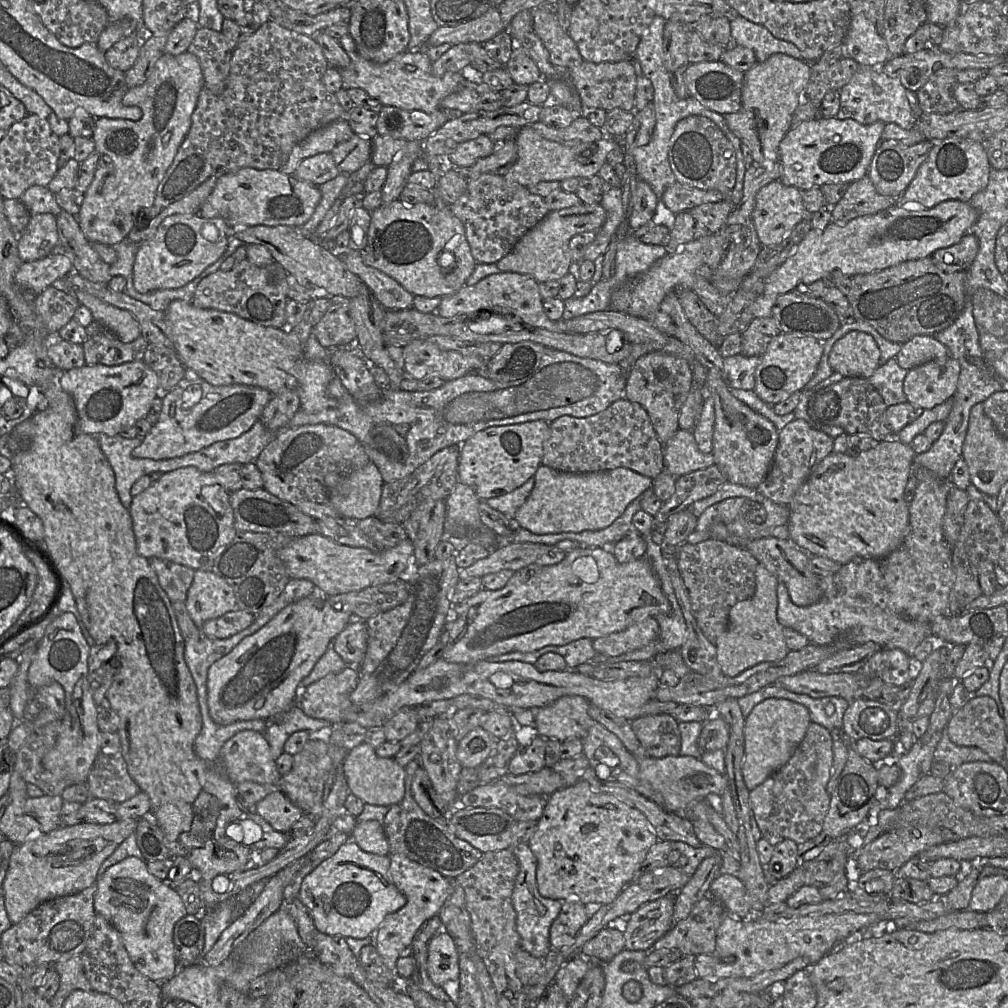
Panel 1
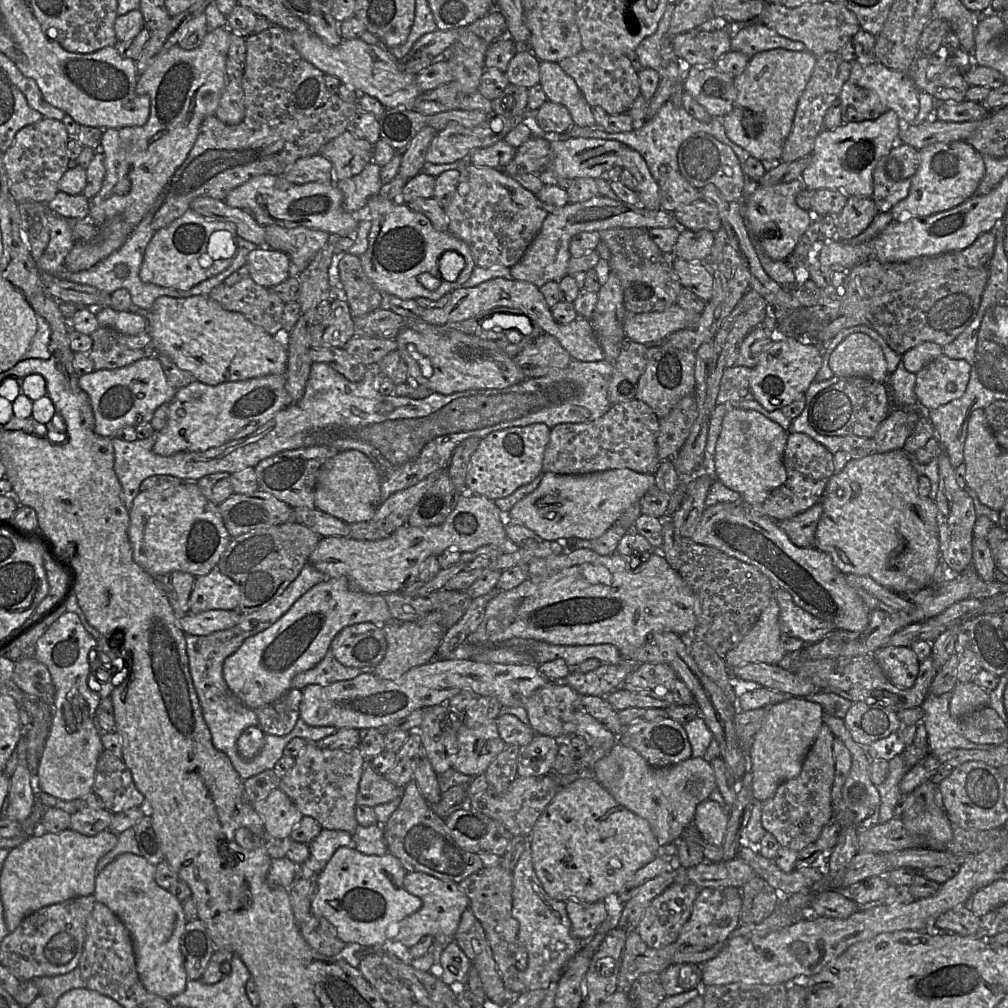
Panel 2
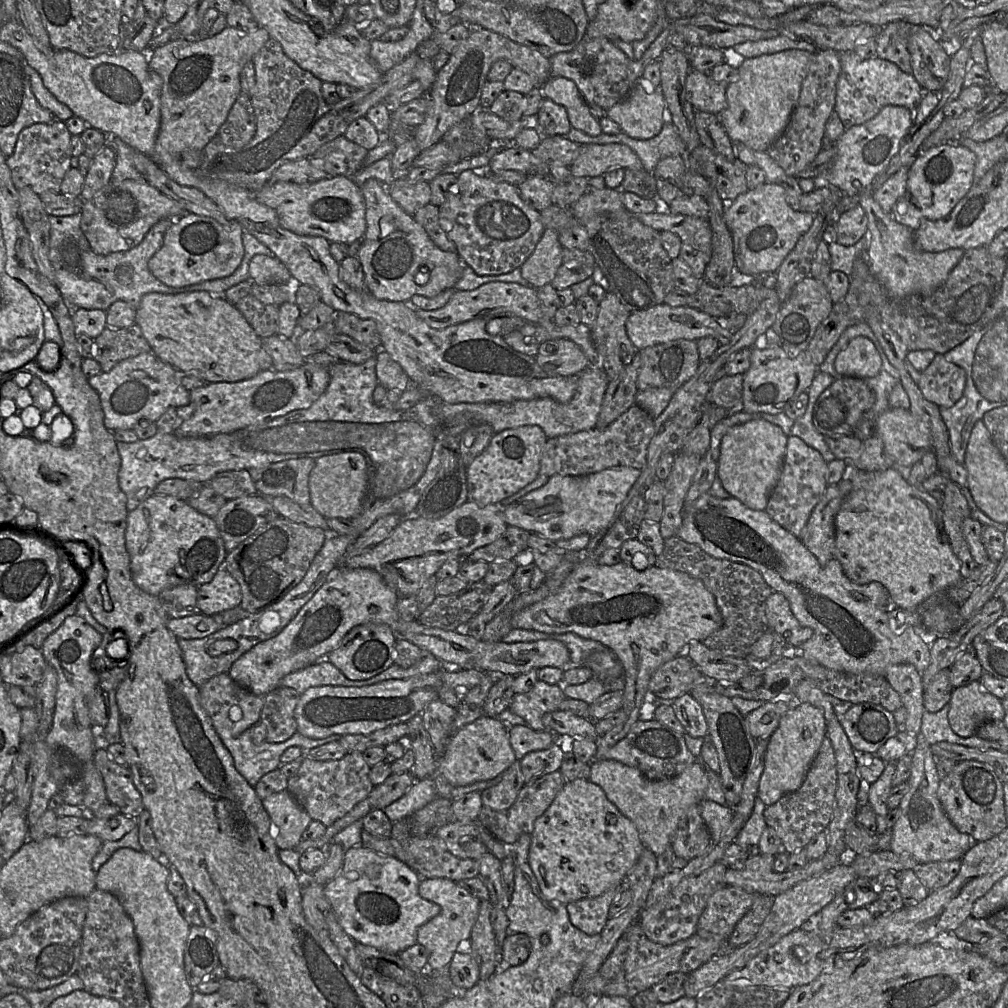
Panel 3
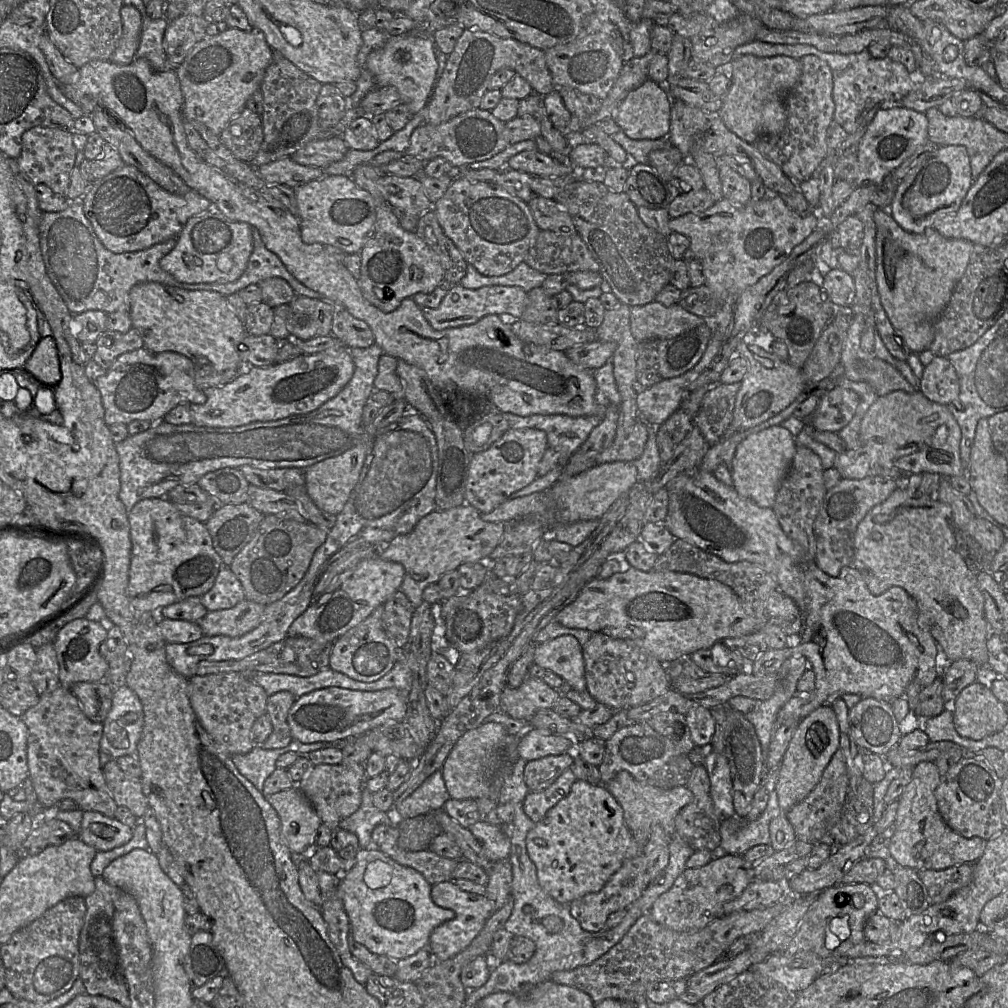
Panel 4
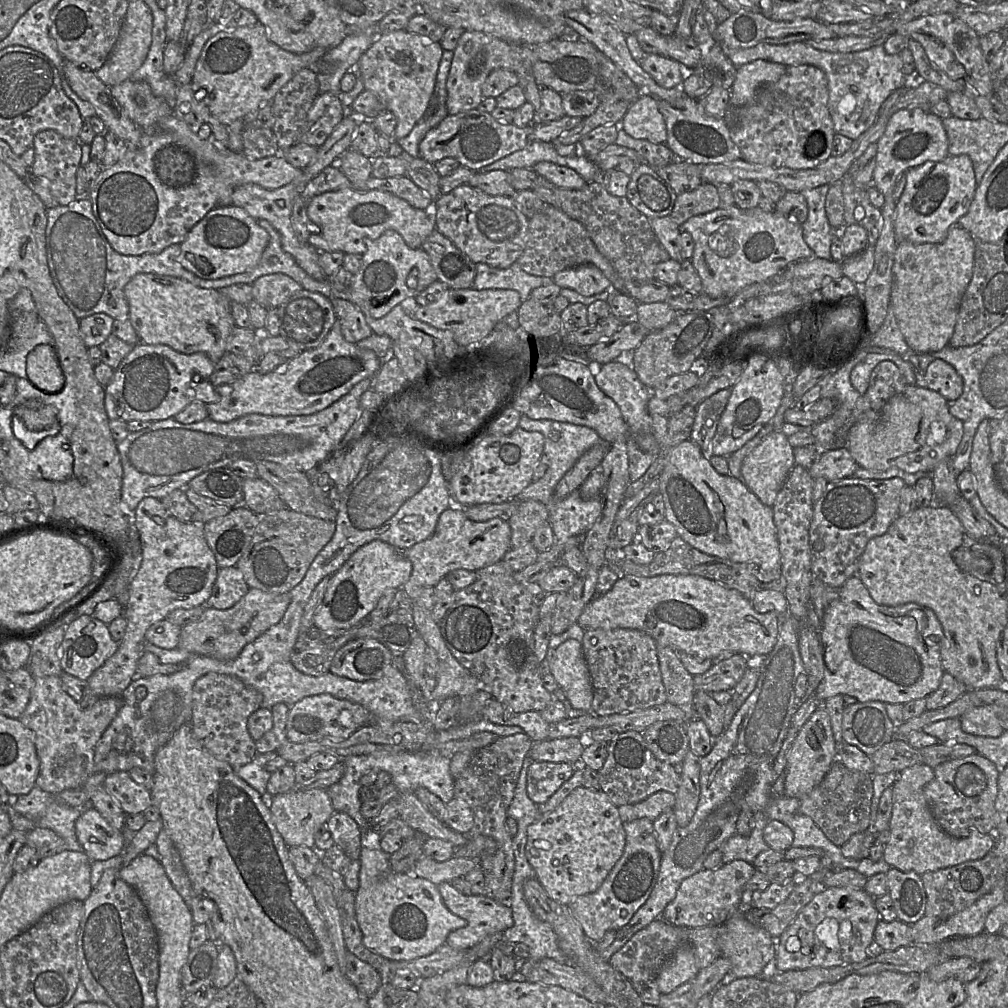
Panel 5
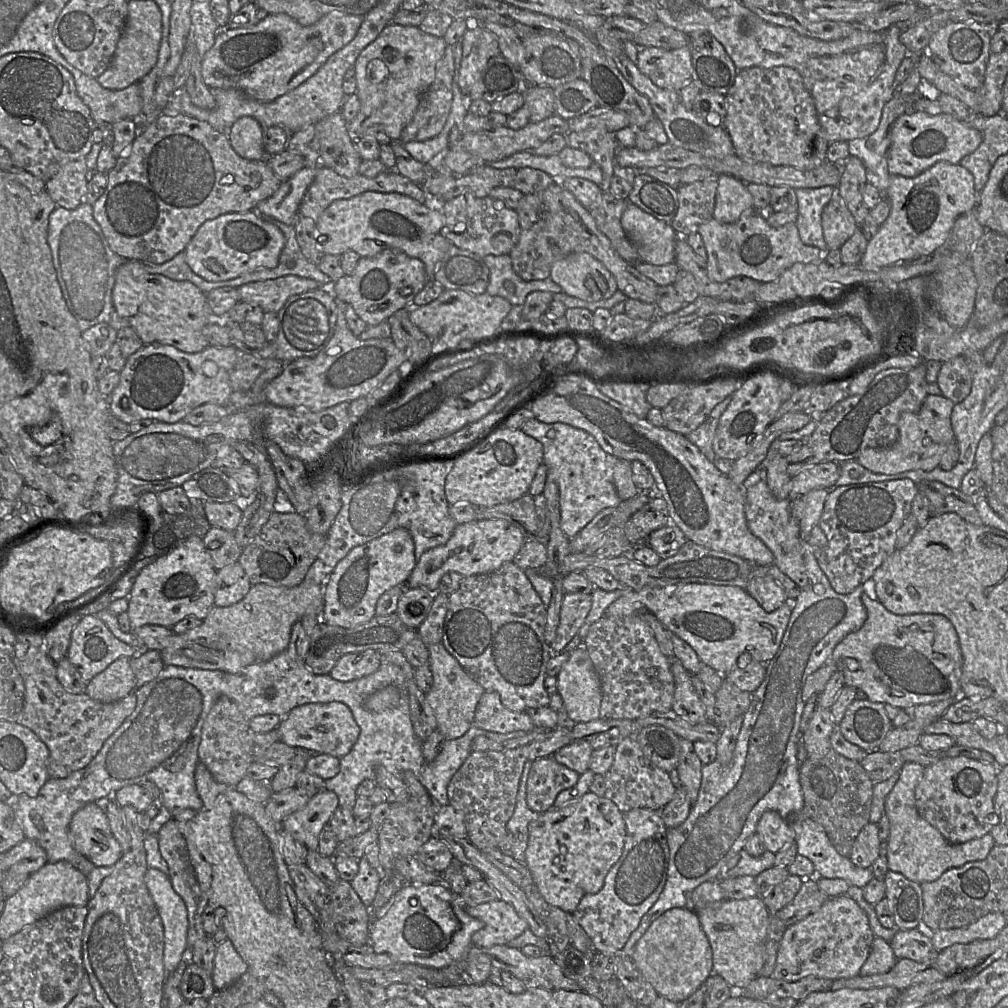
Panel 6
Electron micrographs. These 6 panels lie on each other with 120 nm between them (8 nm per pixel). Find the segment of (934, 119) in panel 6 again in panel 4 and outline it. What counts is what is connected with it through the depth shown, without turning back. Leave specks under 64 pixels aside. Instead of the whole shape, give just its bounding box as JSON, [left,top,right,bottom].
[855,102,929,187]

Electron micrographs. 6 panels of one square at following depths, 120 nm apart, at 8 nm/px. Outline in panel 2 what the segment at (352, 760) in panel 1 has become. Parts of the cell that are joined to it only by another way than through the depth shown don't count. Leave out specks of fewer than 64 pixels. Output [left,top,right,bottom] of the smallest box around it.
[356,760,401,807]

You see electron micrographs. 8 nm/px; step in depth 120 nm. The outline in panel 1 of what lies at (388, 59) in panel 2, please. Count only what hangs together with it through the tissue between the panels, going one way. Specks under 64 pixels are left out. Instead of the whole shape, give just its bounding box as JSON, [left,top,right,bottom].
[339,50,465,113]

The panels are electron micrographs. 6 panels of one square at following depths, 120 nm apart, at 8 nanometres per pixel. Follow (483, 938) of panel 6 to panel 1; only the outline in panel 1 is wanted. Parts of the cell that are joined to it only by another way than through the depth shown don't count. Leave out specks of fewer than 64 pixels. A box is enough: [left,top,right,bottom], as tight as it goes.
[376,853,453,981]

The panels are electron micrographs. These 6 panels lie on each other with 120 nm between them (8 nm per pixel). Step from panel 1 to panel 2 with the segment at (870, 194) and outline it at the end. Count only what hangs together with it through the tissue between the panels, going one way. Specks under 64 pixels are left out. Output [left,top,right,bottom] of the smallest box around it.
[835,196,878,241]

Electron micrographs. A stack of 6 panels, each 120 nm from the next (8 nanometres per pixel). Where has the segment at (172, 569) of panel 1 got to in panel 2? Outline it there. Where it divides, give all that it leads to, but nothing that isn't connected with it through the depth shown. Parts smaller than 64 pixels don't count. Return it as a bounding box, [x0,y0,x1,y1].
[155,571,196,616]

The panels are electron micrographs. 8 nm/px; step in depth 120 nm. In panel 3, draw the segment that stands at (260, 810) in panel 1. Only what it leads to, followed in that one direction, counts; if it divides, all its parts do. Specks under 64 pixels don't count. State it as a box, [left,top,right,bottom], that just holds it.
[262,791,312,849]

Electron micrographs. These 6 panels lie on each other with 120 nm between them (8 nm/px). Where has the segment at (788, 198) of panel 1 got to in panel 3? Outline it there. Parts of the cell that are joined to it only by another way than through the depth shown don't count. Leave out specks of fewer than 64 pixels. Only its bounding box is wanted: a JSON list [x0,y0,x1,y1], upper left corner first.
[724,182,814,278]

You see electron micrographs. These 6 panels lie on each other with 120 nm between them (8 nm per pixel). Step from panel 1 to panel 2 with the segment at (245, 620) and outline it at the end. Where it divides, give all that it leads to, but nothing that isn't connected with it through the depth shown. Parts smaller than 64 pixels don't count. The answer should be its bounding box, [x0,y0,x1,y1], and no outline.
[178,610,241,636]

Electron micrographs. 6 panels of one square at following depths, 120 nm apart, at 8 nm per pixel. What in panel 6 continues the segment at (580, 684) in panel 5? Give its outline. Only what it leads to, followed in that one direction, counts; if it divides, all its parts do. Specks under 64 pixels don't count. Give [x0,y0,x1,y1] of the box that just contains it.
[556,646,600,723]

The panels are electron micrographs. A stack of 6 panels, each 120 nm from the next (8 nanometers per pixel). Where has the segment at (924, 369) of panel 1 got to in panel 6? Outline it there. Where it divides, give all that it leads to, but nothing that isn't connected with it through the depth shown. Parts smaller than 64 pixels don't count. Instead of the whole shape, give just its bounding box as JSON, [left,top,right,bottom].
[936,356,972,404]

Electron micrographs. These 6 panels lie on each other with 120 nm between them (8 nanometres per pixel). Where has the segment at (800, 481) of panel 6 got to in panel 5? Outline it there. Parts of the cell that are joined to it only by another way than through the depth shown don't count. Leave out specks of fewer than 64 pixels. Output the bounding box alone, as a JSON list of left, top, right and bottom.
[808,447,859,482]

